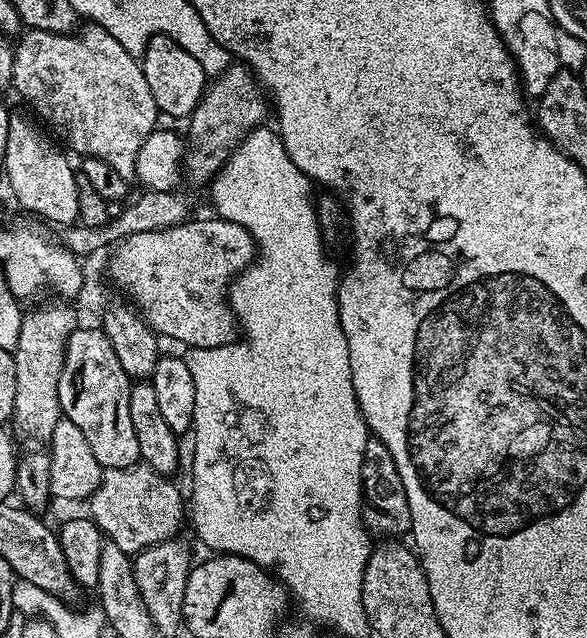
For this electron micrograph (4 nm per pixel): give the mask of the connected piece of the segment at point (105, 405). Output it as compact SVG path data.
M97 325L78 326L67 341L63 377L59 377L59 405L62 416L87 437L91 453L95 453L95 461L103 469L127 470L141 463L139 437L135 437L131 425L130 386L130 377L123 373L105 330Z

